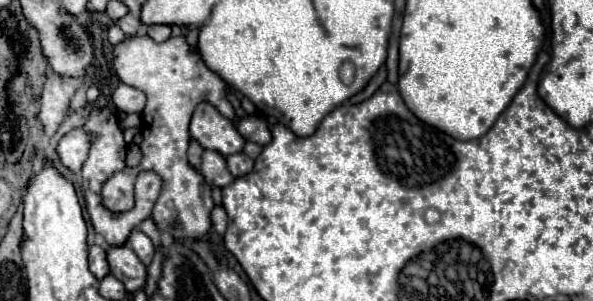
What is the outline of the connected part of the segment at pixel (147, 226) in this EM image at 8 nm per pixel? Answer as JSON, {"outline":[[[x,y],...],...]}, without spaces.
{"outline":[[[145,219],[143,223],[141,223],[141,227],[139,227],[145,235],[149,235],[151,239],[153,239],[153,243],[155,243],[155,247],[161,247],[161,237],[159,237],[159,229],[155,227],[155,223],[151,221],[151,219]]]}

